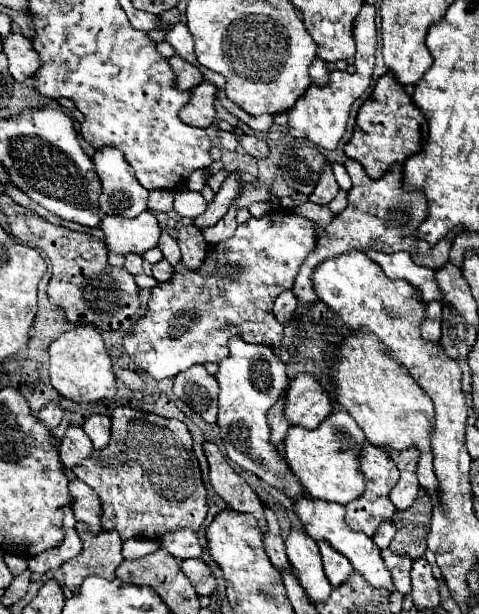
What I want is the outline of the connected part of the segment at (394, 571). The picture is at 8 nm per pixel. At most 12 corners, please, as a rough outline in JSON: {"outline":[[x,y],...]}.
{"outline":[[382,550],[382,560],[398,592],[410,592],[412,560]]}

